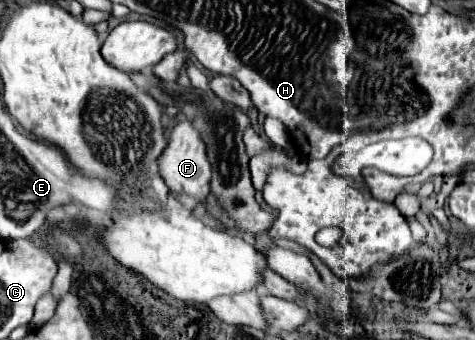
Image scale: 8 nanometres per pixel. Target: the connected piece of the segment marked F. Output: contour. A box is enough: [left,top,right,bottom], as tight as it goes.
[159,119,211,201]

